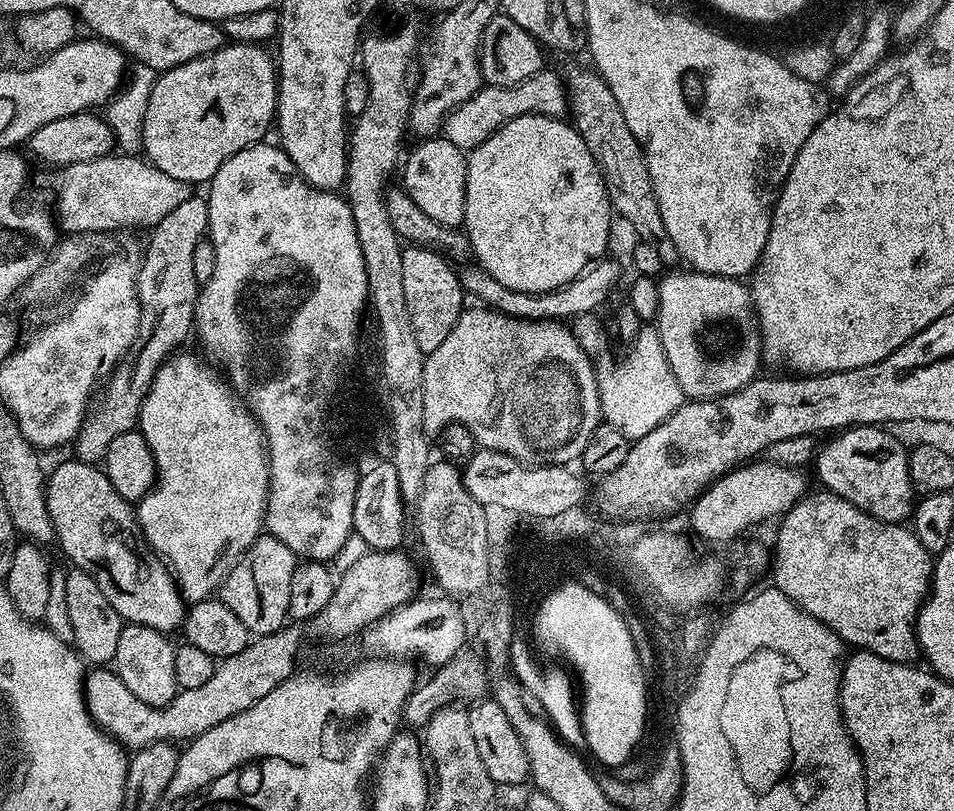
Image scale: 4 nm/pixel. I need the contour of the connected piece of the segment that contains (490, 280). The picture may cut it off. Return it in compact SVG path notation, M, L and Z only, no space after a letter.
M601 258L593 260L587 268L582 270L569 284L563 284L549 292L523 292L522 290L510 290L498 282L485 268L471 266L465 272L459 273L460 284L463 291L469 297L477 296L481 305L487 306L495 311L514 316L519 320L559 320L561 322L571 321L577 316L587 312L596 312L608 300L608 295L616 288L620 280L620 264L616 260Z

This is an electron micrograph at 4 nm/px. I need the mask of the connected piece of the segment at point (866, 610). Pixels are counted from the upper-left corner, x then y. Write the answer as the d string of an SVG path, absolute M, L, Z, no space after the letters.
M827 490L819 491L814 493L813 496L812 493L805 494L790 511L779 517L778 524L780 524L780 529L776 532L776 552L774 548L774 555L770 560L771 583L779 592L786 594L786 598L790 598L790 602L794 602L802 610L806 610L806 614L818 618L818 622L827 624L830 630L834 630L840 636L845 645L851 646L856 650L873 652L890 662L912 664L915 661L915 656L919 657L921 655L920 644L916 640L916 617L920 615L920 607L924 605L924 601L930 591L934 567L933 553L927 552L922 546L922 542L918 542L918 538L912 533L911 527L905 526L903 523L887 524L862 510L858 510L850 502L843 500L842 497L834 495L833 492Z

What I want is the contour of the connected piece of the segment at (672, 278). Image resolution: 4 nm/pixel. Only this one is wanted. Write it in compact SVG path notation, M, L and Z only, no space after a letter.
M680 270L665 273L657 283L659 310L654 326L659 330L663 352L685 397L728 396L751 384L762 365L760 326L752 311L751 291L735 277L676 271Z

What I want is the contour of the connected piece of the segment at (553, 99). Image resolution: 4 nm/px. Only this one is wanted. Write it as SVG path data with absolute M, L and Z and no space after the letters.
M541 70L534 78L526 78L526 82L518 82L518 86L482 86L470 98L459 104L444 117L442 125L443 139L454 142L464 153L482 146L490 134L494 134L506 122L523 116L555 116L563 117L568 112L568 89L565 81L556 72Z

